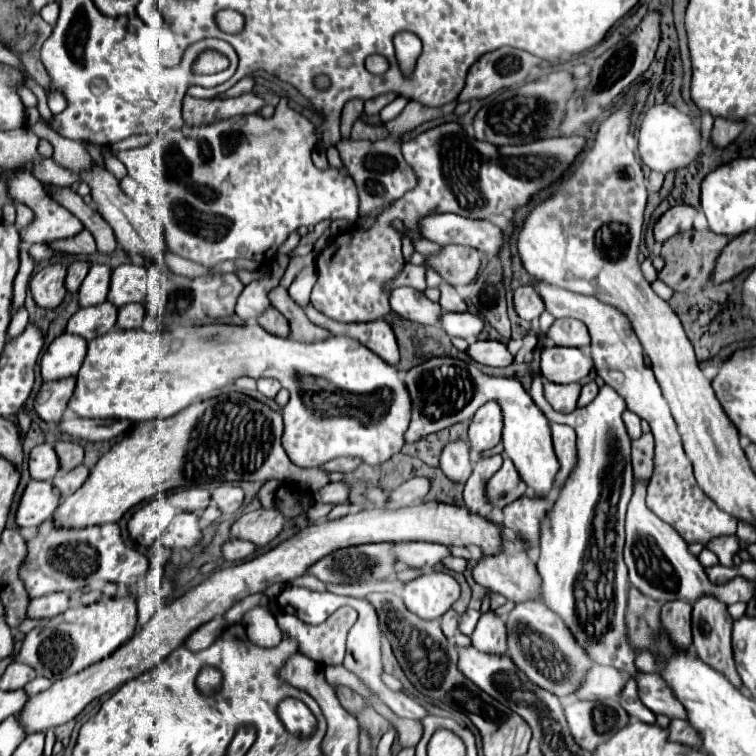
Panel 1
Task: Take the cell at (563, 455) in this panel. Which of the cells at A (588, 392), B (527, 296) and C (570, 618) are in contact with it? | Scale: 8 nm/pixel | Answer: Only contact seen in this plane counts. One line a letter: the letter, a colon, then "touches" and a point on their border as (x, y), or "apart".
A: apart
B: apart
C: touches (575, 449)

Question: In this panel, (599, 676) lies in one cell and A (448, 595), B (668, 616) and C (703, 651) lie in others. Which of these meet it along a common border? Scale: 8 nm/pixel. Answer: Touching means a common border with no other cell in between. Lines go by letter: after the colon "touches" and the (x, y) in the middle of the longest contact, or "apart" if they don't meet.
A: apart
B: apart
C: apart

